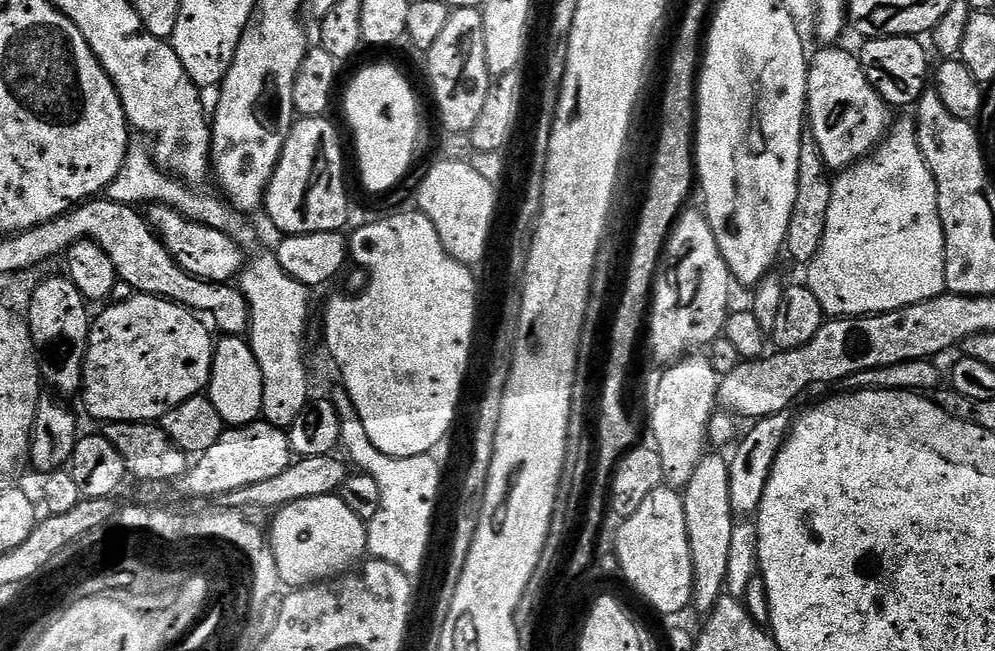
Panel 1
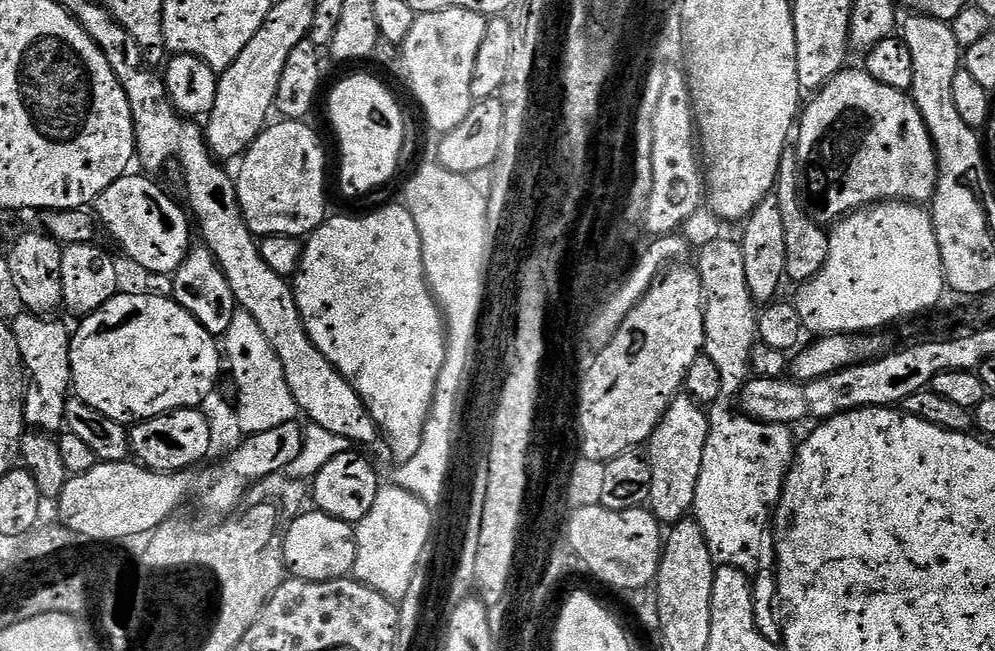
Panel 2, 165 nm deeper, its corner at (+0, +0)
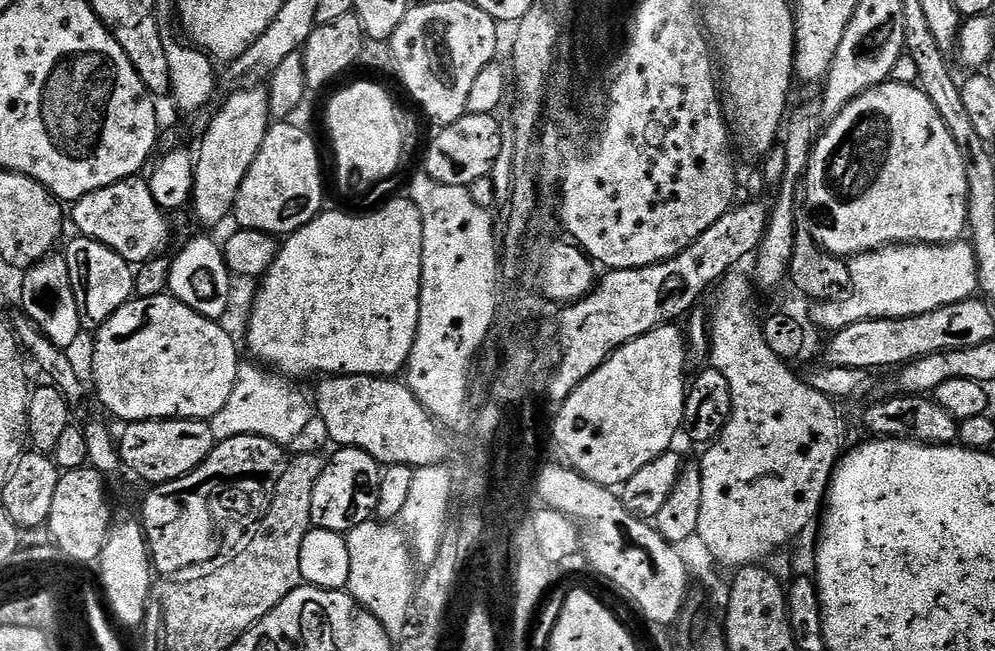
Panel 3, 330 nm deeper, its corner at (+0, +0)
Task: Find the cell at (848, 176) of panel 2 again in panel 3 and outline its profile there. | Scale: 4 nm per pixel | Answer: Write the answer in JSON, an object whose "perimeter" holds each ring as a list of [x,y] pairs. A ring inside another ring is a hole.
{"perimeter":[[[885,82],[876,88],[858,94],[836,116],[827,121],[824,133],[815,137],[808,170],[804,173],[802,181],[802,220],[810,226],[810,234],[820,248],[832,256],[851,258],[861,256],[863,252],[873,252],[875,248],[885,248],[888,244],[951,244],[965,235],[968,222],[968,186],[966,170],[963,168],[962,157],[958,146],[951,138],[934,103],[930,102],[923,89],[916,84],[898,84]]]}

